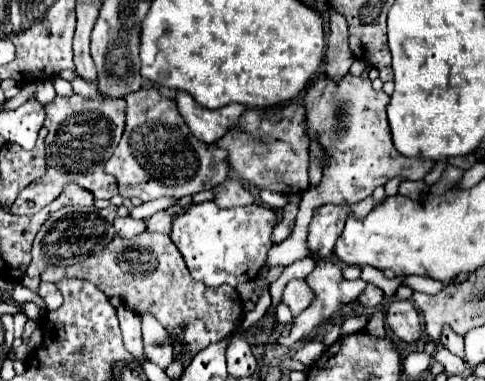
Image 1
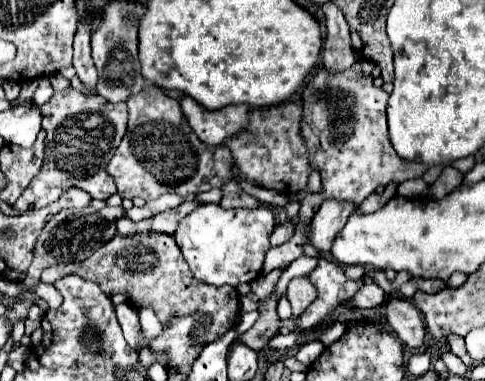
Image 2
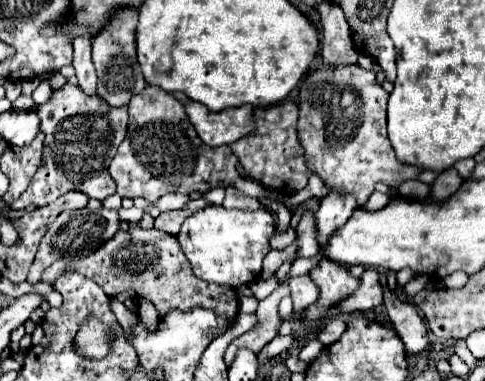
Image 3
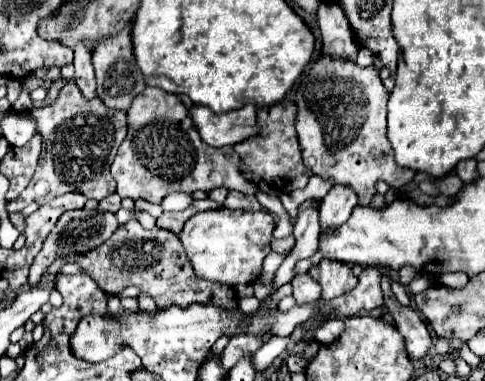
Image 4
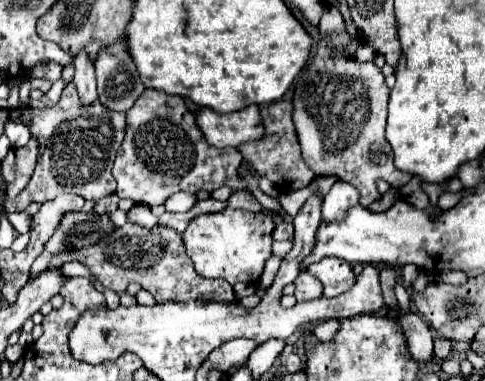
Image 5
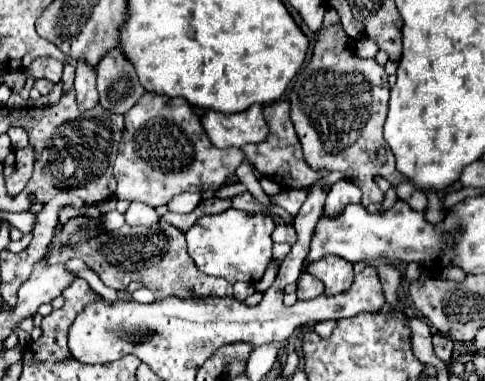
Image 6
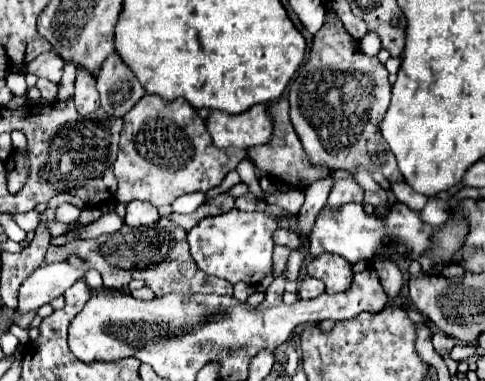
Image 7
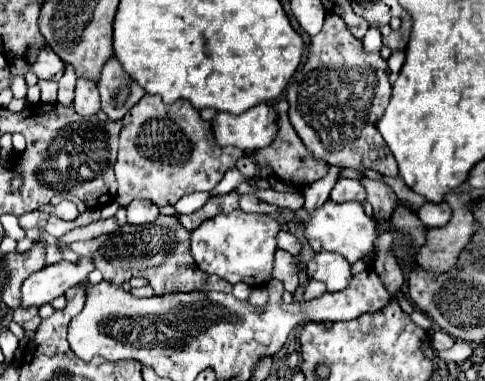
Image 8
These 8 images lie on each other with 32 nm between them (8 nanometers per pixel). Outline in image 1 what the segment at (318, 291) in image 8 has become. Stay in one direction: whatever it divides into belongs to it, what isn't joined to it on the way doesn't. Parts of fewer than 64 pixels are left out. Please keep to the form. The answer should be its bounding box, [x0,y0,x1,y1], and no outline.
[280,280,312,316]

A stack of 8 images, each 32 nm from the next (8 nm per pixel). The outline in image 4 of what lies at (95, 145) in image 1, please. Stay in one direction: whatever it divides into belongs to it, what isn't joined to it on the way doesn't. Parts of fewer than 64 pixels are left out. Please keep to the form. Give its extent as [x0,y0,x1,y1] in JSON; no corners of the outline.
[6,82,126,212]

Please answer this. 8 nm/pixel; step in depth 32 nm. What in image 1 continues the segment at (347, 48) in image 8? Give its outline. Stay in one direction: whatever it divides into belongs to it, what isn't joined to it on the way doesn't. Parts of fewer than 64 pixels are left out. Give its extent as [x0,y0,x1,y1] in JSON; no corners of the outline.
[268,74,434,266]

